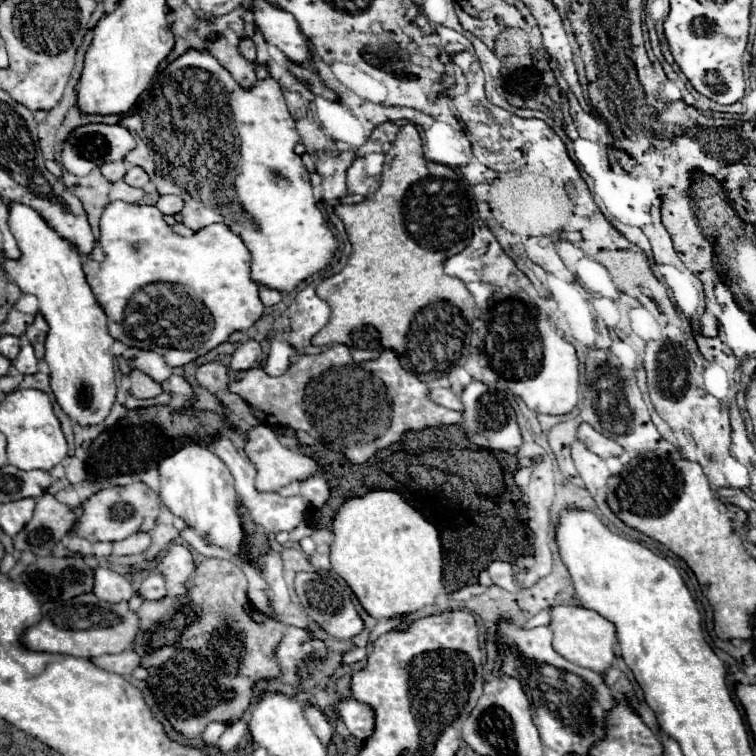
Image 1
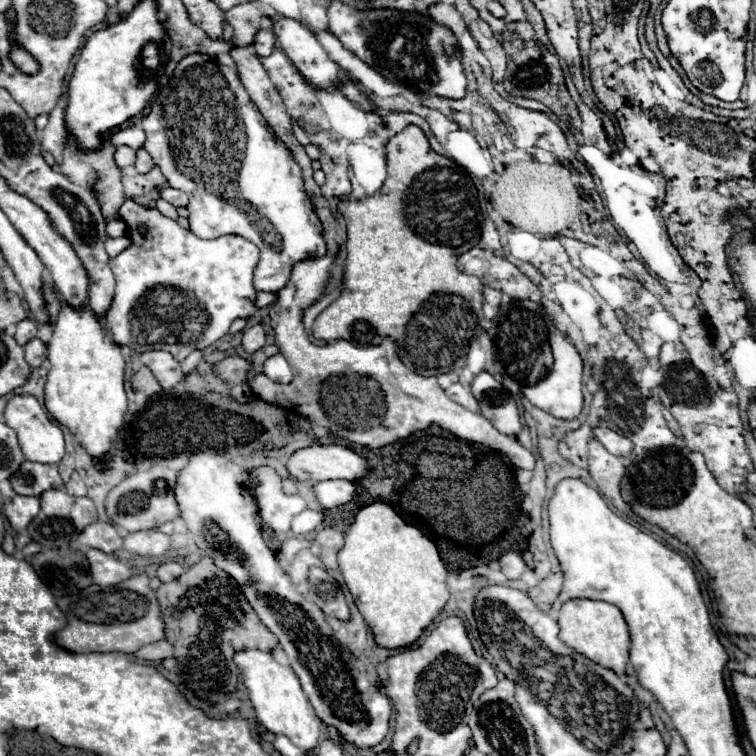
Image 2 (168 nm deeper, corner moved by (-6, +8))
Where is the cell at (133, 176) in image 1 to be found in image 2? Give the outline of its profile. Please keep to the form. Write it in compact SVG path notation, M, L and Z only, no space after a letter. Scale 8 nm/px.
M144 148L138 150L138 158L136 158L134 168L136 168L138 174L146 174L146 172L150 172L154 168L154 160L152 160L152 156Z

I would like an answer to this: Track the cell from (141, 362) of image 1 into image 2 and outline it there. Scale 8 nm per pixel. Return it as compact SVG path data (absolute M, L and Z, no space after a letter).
M162 350L144 352L144 354L140 354L140 360L142 360L142 364L146 364L152 370L152 374L156 376L156 380L160 382L160 386L164 390L174 388L184 378L180 364L174 360L174 356L170 352L162 352Z

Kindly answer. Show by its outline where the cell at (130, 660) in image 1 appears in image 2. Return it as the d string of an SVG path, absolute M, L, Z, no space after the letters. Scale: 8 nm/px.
M166 640L152 642L152 644L146 644L144 648L140 648L134 656L140 660L146 660L146 662L160 662L160 660L172 656L172 644Z

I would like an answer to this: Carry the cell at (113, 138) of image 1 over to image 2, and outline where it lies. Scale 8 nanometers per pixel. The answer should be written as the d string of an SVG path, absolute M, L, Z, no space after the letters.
M138 126L120 128L120 130L112 132L112 136L110 136L110 144L112 146L130 146L134 150L138 150L144 144L144 140L146 140L146 134Z

